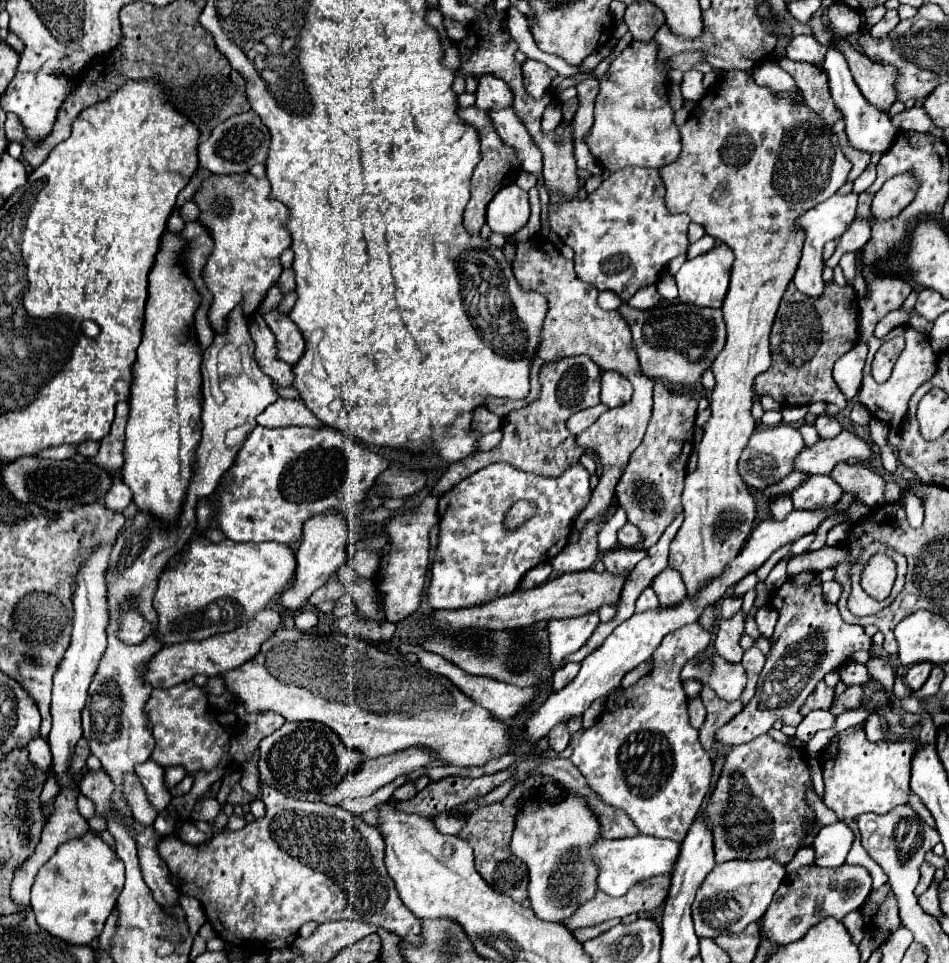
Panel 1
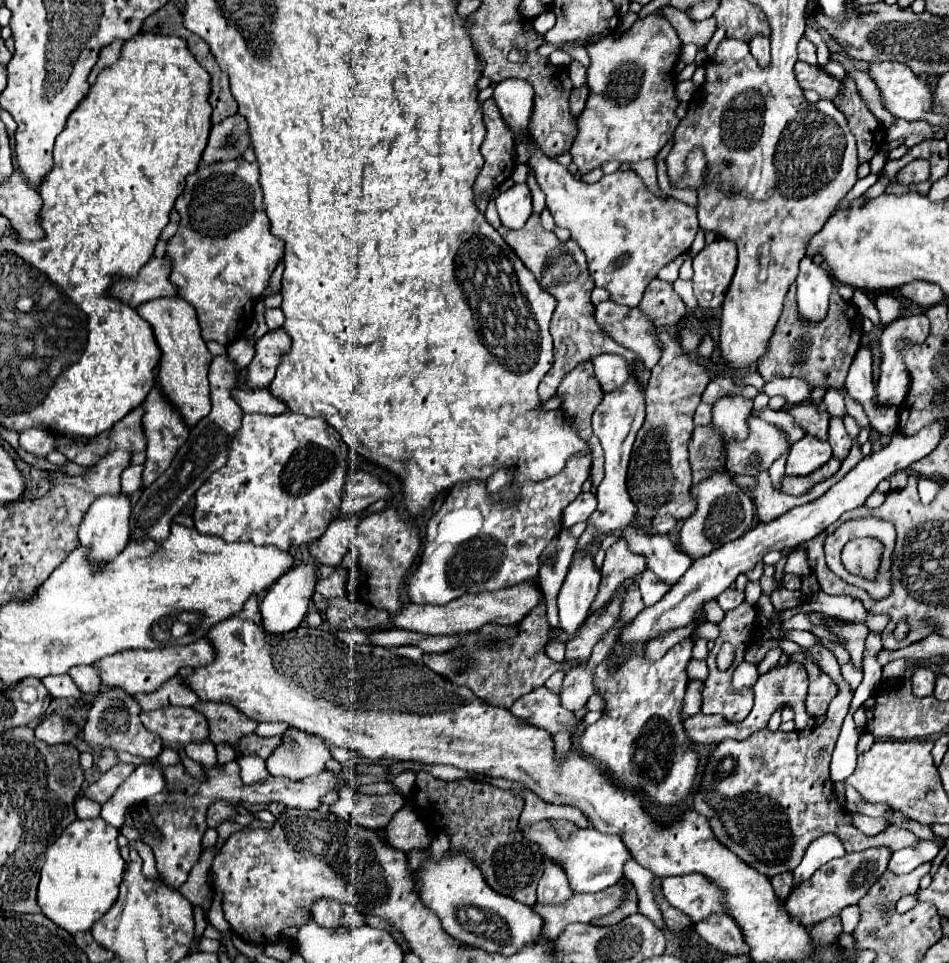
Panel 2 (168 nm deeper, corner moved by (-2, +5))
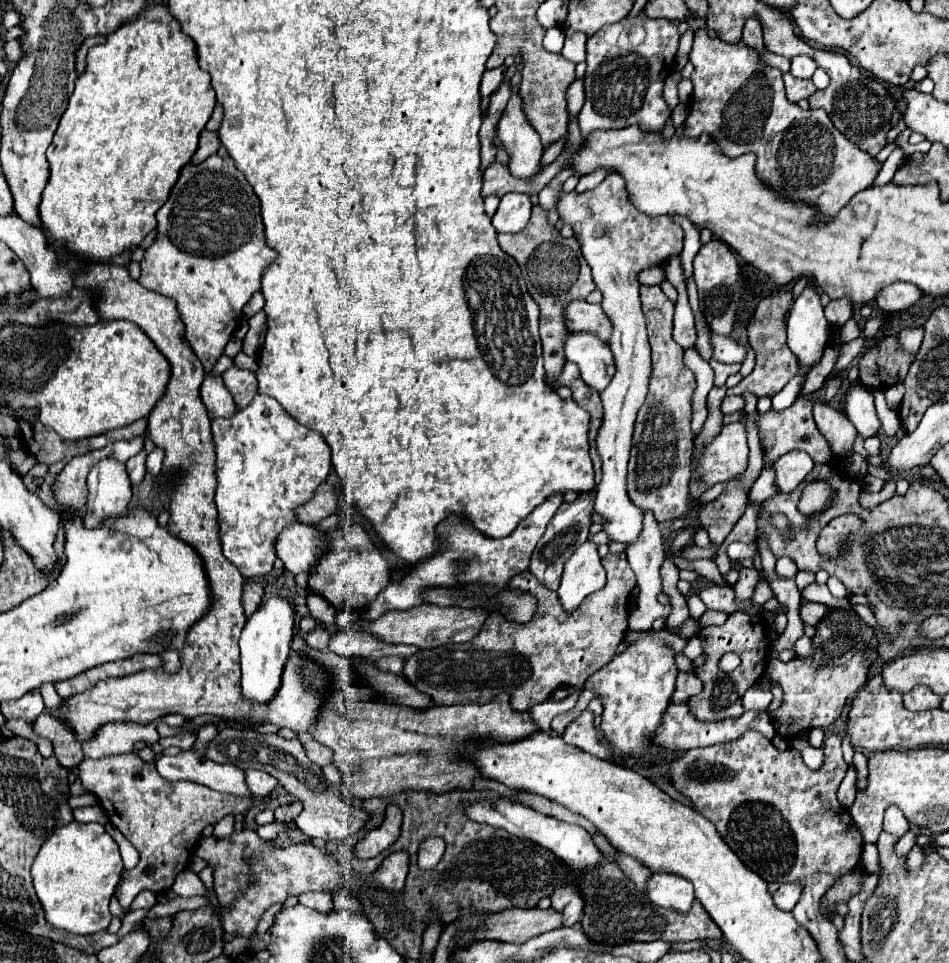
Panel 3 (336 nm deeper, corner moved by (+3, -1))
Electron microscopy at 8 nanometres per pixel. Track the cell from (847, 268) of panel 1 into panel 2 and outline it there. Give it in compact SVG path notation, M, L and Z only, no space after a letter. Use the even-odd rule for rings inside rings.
M855 290L852 301L860 316L869 318L874 326L881 327L877 307L867 294L864 294L863 291Z

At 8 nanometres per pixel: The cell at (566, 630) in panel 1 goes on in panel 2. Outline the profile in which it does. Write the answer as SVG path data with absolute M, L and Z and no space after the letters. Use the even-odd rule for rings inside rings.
M592 555L576 557L566 581L558 593L560 629L574 635L590 613L590 605L598 593L600 571L594 567Z

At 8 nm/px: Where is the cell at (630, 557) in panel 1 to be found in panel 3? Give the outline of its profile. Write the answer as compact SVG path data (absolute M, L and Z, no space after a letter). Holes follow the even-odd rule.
M609 553L603 557L603 567L607 571L607 585L589 595L585 603L571 613L561 607L557 593L549 591L529 571L513 577L509 585L529 591L539 601L537 613L529 623L505 623L501 615L493 613L471 641L417 651L405 659L405 679L409 679L417 691L429 695L435 705L483 705L507 691L515 711L529 711L561 685L581 689L593 671L599 671L613 659L617 645L625 639L629 597L637 583L625 553Z

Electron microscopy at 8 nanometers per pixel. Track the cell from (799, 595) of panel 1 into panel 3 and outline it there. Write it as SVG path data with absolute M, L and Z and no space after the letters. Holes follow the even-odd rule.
M671 703L669 711L665 711L665 719L661 721L661 727L657 729L657 735L653 735L653 743L673 749L673 751L687 751L687 749L695 749L695 747L709 747L709 745L717 745L717 743L727 743L727 741L735 741L739 739L747 729L755 729L759 733L763 733L767 739L773 739L775 729L771 725L771 719L765 717L765 713L757 713L755 711L745 711L741 717L737 719L724 719L716 722L697 721L693 719L693 715L687 709L687 703Z

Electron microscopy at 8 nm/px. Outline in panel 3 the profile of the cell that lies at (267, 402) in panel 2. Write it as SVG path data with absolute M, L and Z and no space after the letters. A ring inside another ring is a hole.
M205 375L205 381L201 383L201 401L207 409L209 419L217 417L233 417L235 405L229 391L225 391L225 385L219 375Z

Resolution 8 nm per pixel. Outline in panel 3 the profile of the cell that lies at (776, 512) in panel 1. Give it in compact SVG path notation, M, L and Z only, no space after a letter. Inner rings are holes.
M715 359L709 361L714 371L714 385L717 387L725 385L725 382L729 376L739 372L741 364L725 364L718 362Z

